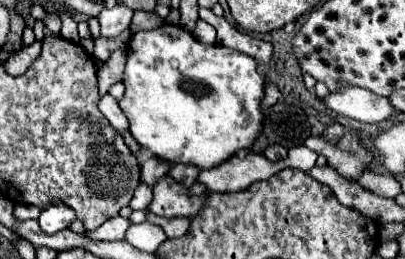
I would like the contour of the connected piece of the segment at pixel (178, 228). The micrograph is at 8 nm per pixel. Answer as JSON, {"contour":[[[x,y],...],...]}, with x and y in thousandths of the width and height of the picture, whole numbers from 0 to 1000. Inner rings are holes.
{"contour":[[[373,815],[363,822],[363,853],[378,861],[378,869],[393,869],[393,876],[407,892],[407,907],[412,907],[417,923],[457,907],[462,884],[467,884],[467,861],[472,861],[467,838],[427,838],[427,846],[407,846],[407,838],[393,838],[393,830],[373,822]]]}

